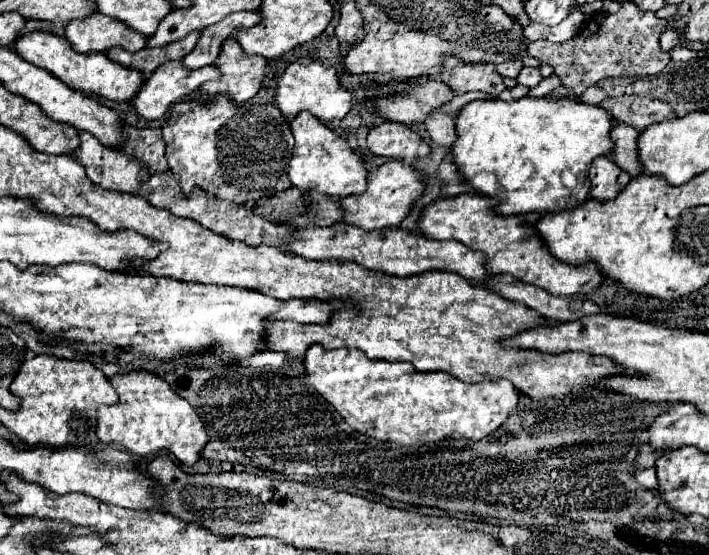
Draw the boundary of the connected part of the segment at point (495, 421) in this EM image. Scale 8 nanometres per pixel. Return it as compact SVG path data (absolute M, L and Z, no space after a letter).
M313 344L303 362L307 370L309 384L347 420L347 424L371 438L389 440L399 444L437 444L445 438L461 440L481 440L493 434L513 412L517 412L519 390L507 380L483 380L477 384L465 384L445 372L417 372L407 362L387 362L387 360L369 360L361 350L339 348L325 350L319 344Z

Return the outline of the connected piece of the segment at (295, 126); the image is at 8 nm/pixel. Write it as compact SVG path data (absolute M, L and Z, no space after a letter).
M309 112L297 114L291 122L291 130L295 136L293 158L289 162L289 178L299 190L315 190L337 198L347 198L351 194L363 194L367 190L367 168L363 156L357 154L345 138L337 132L329 130L323 122L319 122Z

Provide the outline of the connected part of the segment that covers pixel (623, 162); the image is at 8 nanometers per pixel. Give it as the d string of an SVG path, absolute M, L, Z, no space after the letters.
M617 124L611 130L611 138L615 142L615 150L613 150L613 162L621 168L627 170L627 174L631 174L633 178L641 174L643 164L639 162L639 154L637 154L637 138L639 132L633 126L627 124Z

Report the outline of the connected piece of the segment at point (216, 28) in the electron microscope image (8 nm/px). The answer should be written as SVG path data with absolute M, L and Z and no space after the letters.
M243 10L243 12L235 12L235 14L225 16L221 22L205 28L201 32L201 38L199 38L195 50L183 58L183 64L189 70L215 64L215 60L219 56L219 50L221 50L221 44L227 38L231 38L233 34L237 34L239 30L257 26L261 22L261 18L263 16L257 10L249 10L249 12Z

